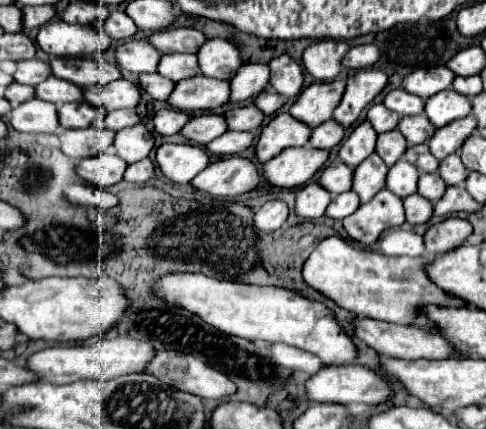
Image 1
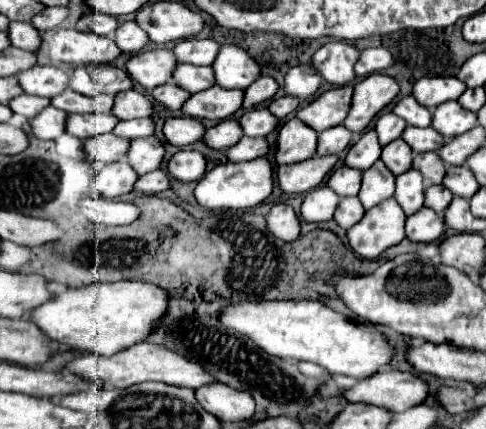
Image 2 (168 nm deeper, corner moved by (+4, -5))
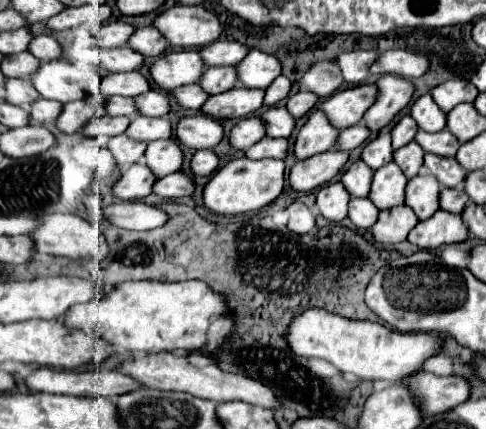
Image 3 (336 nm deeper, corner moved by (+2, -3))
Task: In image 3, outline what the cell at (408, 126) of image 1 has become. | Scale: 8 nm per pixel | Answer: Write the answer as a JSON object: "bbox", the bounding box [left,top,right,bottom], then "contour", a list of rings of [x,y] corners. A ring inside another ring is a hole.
{"bbox":[414,130,460,158],"contour":[[[418,130],[414,140],[424,148],[424,152],[446,156],[446,158],[454,158],[460,148],[460,142],[450,134],[450,130],[442,130],[442,132],[434,132],[434,134]]]}

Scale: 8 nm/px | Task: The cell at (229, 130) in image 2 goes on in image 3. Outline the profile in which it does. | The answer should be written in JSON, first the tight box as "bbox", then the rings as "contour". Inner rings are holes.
{"bbox":[230,116,266,150],"contour":[[[252,116],[252,118],[240,120],[232,128],[232,132],[230,132],[230,144],[234,148],[238,148],[238,150],[248,150],[256,142],[260,142],[264,136],[266,136],[264,120],[258,118],[258,116]]]}

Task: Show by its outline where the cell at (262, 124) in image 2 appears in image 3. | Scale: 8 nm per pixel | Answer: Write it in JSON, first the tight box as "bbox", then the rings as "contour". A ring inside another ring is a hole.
{"bbox":[262,106,296,138],"contour":[[[284,106],[268,108],[262,114],[262,118],[266,122],[266,134],[270,138],[290,138],[292,130],[296,126],[296,118],[292,118]]]}

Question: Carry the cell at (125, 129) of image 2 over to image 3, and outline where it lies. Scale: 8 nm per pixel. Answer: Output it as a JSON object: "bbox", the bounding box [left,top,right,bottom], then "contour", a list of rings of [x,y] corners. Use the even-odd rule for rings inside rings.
{"bbox":[126,116,172,142],"contour":[[[138,116],[130,122],[126,136],[130,136],[132,140],[142,140],[142,142],[168,140],[172,136],[172,124],[170,124],[168,118]]]}

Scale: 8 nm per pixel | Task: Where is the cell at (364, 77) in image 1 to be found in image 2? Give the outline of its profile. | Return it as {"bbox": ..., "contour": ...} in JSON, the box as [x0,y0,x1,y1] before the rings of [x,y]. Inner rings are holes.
{"bbox":[342,74,400,132],"contour":[[[370,74],[362,82],[354,86],[354,96],[350,104],[350,112],[342,122],[350,132],[362,132],[372,118],[394,100],[400,92],[394,78],[386,74]]]}

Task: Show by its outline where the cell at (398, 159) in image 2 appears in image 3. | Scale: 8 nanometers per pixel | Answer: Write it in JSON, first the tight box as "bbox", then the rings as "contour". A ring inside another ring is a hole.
{"bbox":[394,142,424,178],"contour":[[[410,142],[408,146],[394,152],[394,162],[400,166],[406,178],[414,178],[424,166],[424,150],[416,142]]]}

